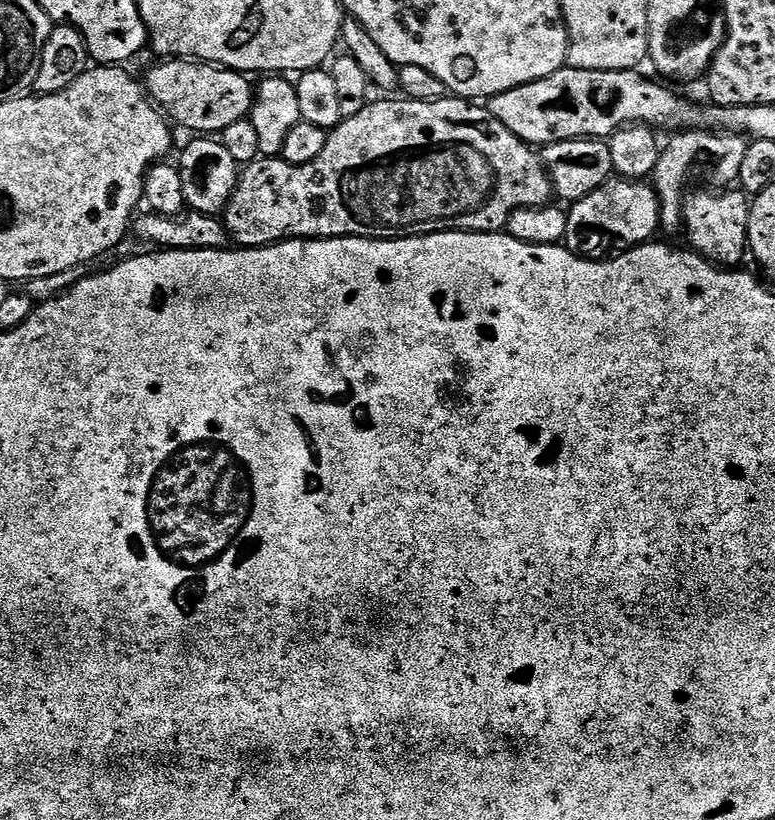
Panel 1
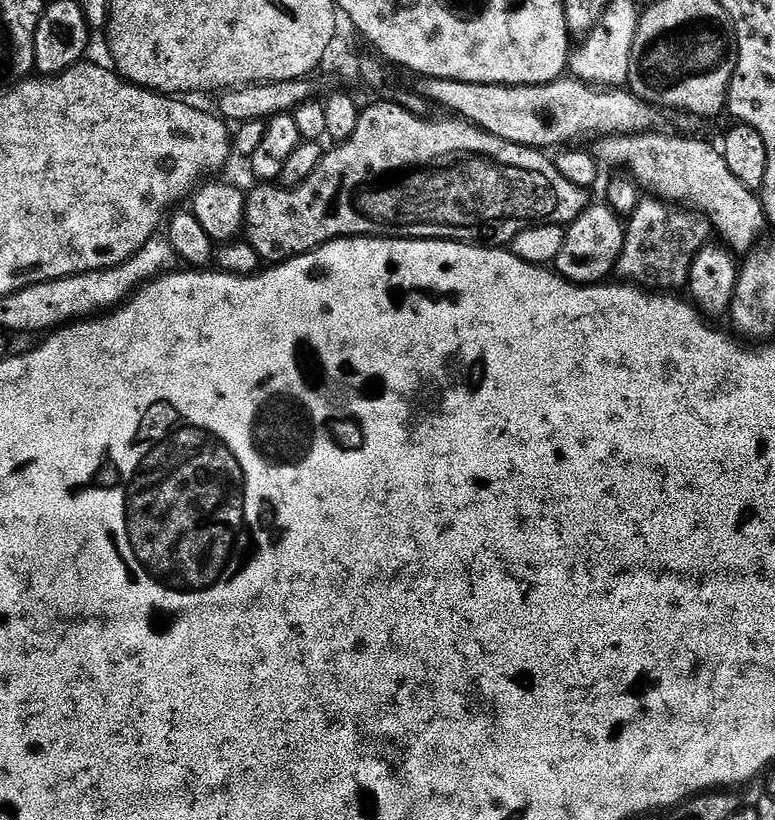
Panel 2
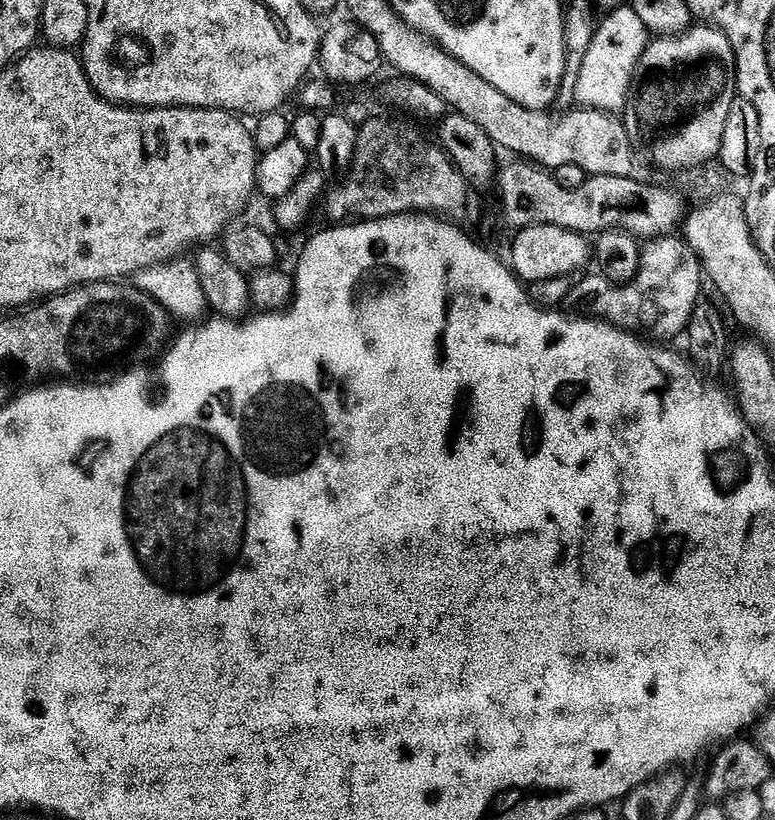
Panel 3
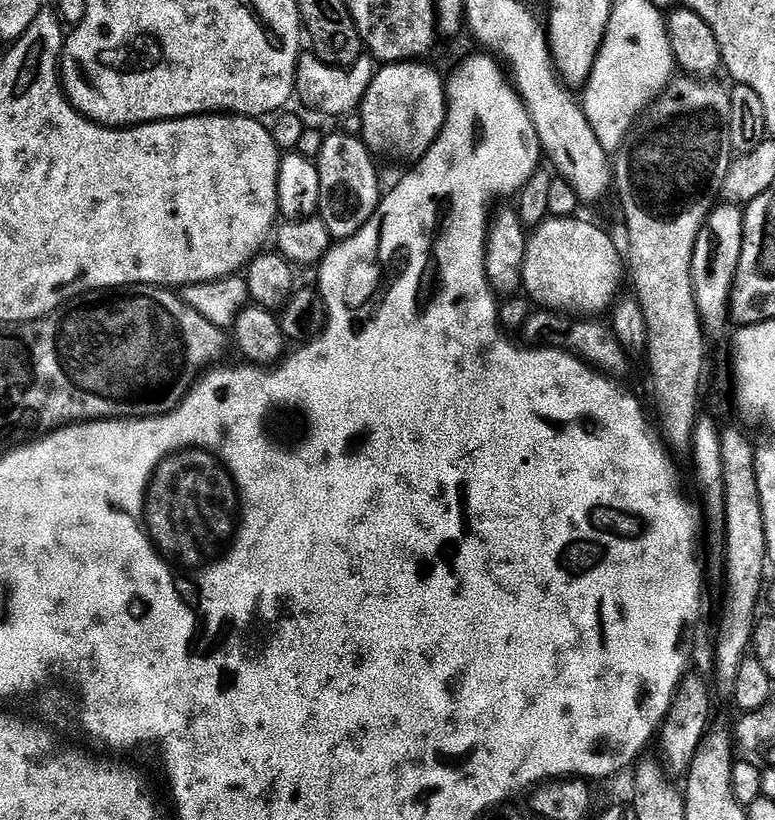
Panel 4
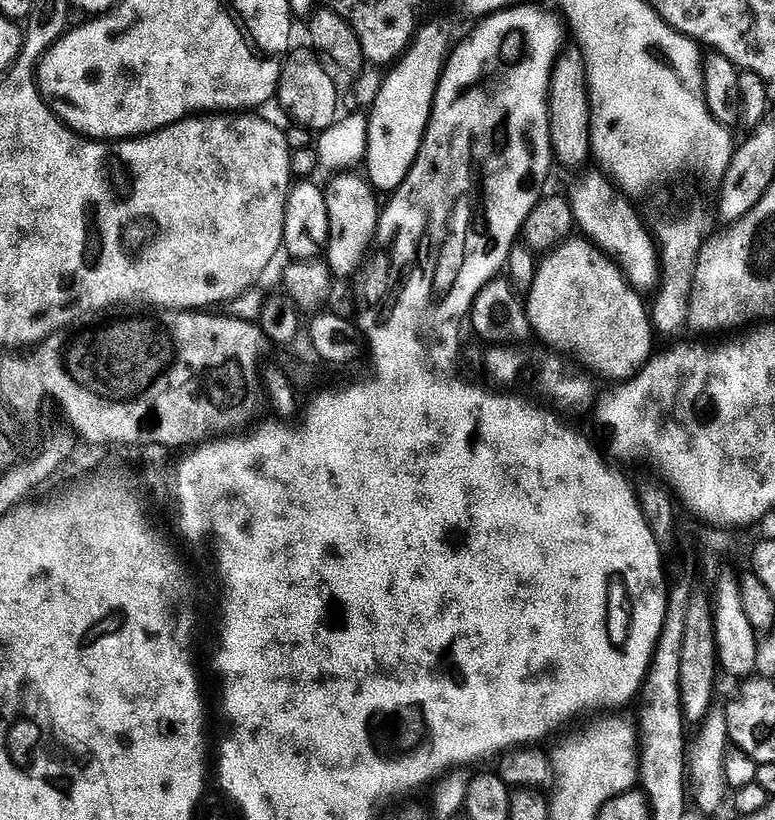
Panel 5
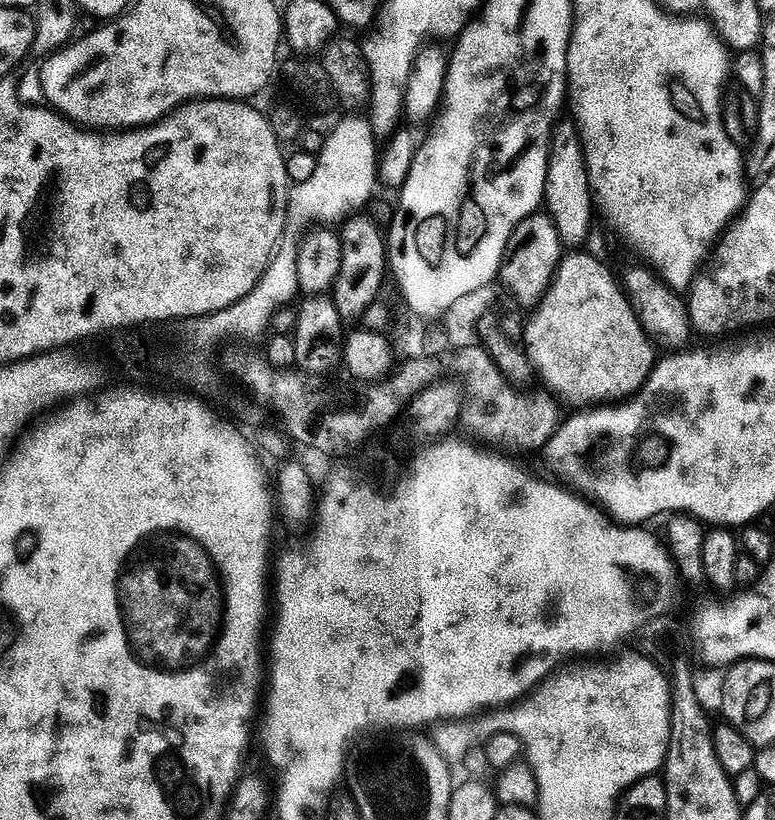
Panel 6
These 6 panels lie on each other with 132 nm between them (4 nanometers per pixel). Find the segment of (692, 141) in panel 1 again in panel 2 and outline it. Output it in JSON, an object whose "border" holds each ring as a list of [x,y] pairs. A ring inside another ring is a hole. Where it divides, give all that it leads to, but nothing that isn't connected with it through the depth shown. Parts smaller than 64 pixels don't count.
{"border":[[[650,194],[645,195],[627,219],[617,275],[638,282],[646,282],[644,280],[652,277],[666,286],[669,278],[688,276],[698,251],[711,239],[710,234],[713,235],[713,232],[712,223],[705,213],[692,208],[684,209]]]}

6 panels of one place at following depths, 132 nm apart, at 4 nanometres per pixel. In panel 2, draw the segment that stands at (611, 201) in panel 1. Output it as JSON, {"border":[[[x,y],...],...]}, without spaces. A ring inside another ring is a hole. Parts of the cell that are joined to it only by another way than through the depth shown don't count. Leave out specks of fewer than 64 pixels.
{"border":[[[607,202],[589,203],[588,208],[579,216],[573,224],[567,225],[562,242],[562,250],[558,250],[558,258],[554,262],[555,271],[559,272],[564,279],[573,284],[599,284],[607,281],[608,275],[613,275],[617,269],[619,256],[623,252],[625,221]]]}

